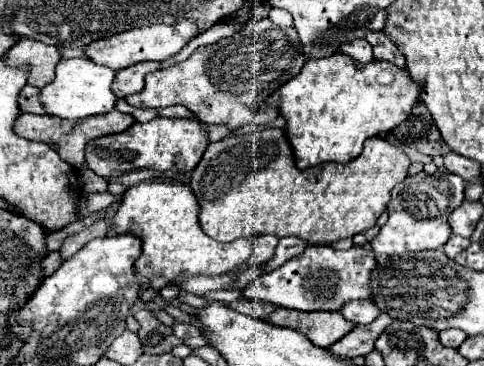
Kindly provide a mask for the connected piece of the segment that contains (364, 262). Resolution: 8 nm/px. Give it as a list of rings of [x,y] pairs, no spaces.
[[[314,245],[302,255],[290,259],[282,267],[252,281],[244,295],[256,301],[298,309],[298,311],[340,311],[340,305],[350,299],[368,299],[368,273],[374,269],[374,253],[364,247],[336,251],[330,245]]]

